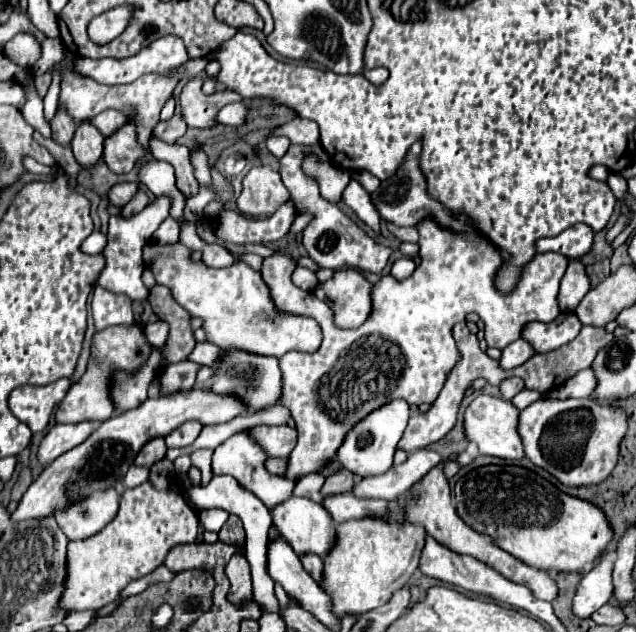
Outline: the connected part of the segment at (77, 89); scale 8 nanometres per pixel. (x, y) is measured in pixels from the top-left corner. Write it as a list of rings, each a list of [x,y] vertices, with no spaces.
[[[64,70],[62,72],[62,80],[60,80],[60,98],[58,98],[58,106],[66,108],[66,112],[72,116],[72,120],[76,124],[88,122],[90,118],[98,116],[104,108],[114,108],[120,110],[126,116],[128,124],[134,124],[136,128],[136,140],[140,142],[140,146],[144,150],[150,152],[149,136],[153,129],[160,122],[160,110],[166,104],[166,100],[172,96],[178,80],[166,80],[162,76],[142,76],[142,80],[134,80],[134,84],[116,84],[116,86],[104,86],[98,84],[92,78],[80,76],[72,70]]]

